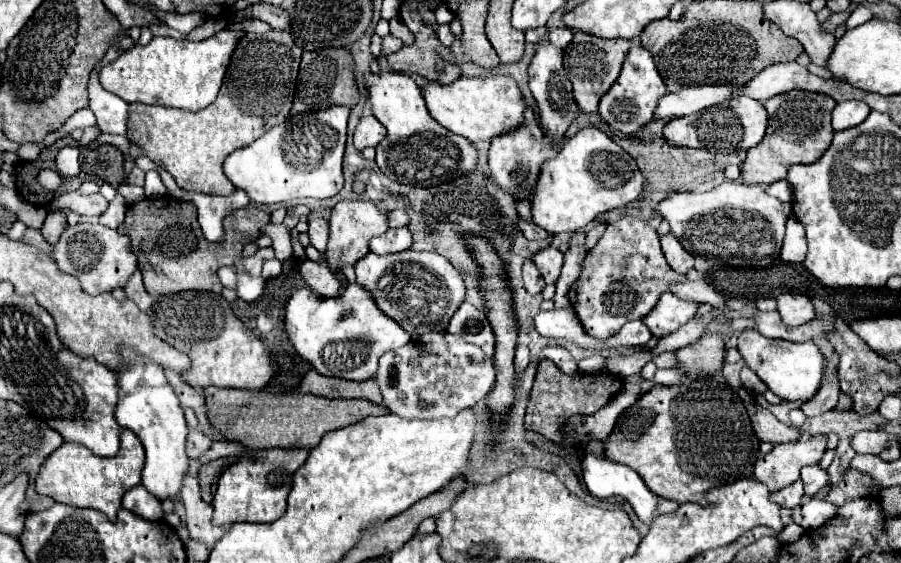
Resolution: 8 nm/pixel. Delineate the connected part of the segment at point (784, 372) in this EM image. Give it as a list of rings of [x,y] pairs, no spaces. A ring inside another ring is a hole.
[[[744,330],[738,336],[738,352],[746,360],[746,364],[764,380],[764,384],[782,400],[806,402],[820,388],[820,380],[824,372],[824,354],[812,340],[808,342],[770,340],[760,336],[760,332],[756,330]]]

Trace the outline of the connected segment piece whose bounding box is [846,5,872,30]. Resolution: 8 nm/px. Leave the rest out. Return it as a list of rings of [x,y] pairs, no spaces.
[[[859,5],[849,16],[846,22],[846,29],[849,30],[855,28],[870,19],[872,19],[872,13],[870,10],[862,5]]]

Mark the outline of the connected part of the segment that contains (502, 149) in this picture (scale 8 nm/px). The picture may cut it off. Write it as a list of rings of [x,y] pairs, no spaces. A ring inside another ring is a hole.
[[[532,106],[526,108],[524,116],[526,116],[526,124],[522,128],[492,140],[490,154],[488,154],[488,164],[490,164],[494,184],[498,184],[504,192],[514,196],[514,200],[528,200],[530,202],[532,196],[534,196],[536,184],[538,184],[542,164],[546,160],[554,158],[558,154],[558,150],[550,142],[546,142],[544,134],[540,132]]]

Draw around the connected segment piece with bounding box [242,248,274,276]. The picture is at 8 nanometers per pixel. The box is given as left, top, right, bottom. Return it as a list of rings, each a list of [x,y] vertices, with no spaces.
[[[260,248],[256,254],[252,254],[252,256],[248,256],[248,258],[242,258],[244,272],[250,274],[250,276],[260,276],[264,260],[266,260],[266,258],[272,258],[272,256],[274,256],[274,250],[272,250],[272,248]]]

